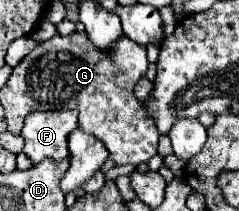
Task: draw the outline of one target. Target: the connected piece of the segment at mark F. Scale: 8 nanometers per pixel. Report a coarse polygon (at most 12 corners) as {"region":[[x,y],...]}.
{"region":[[77,110],[25,118],[23,152],[31,164],[69,156]]}

